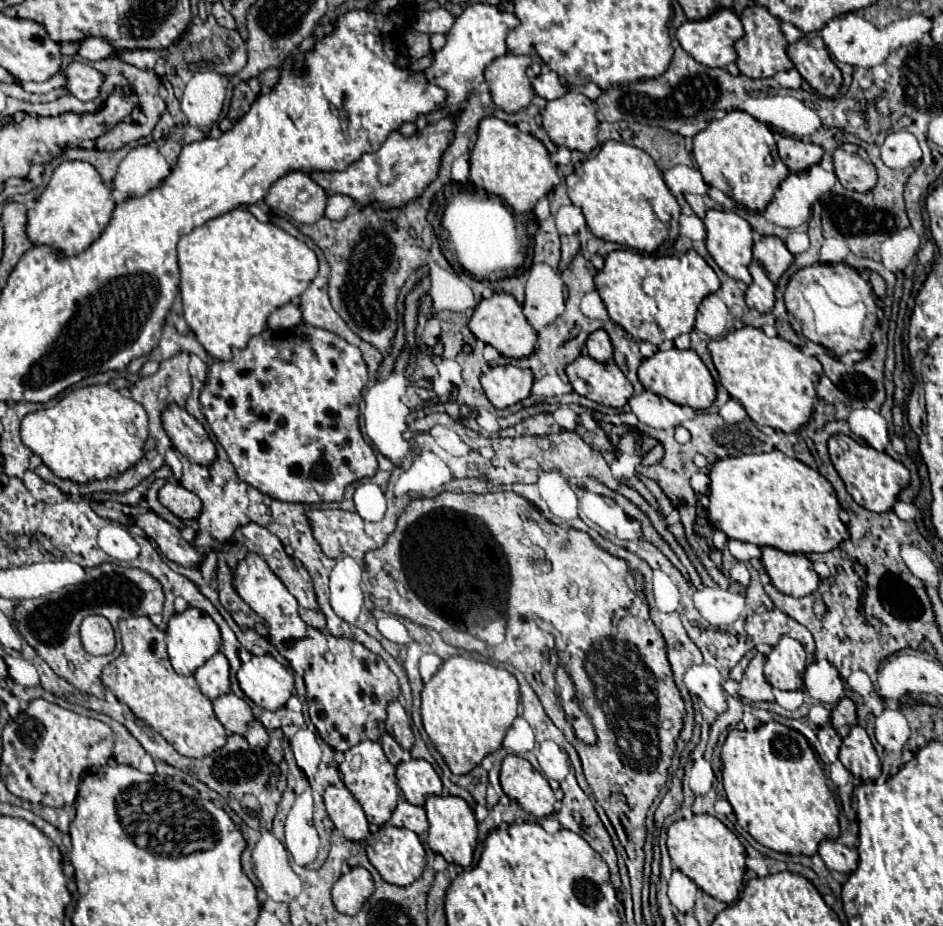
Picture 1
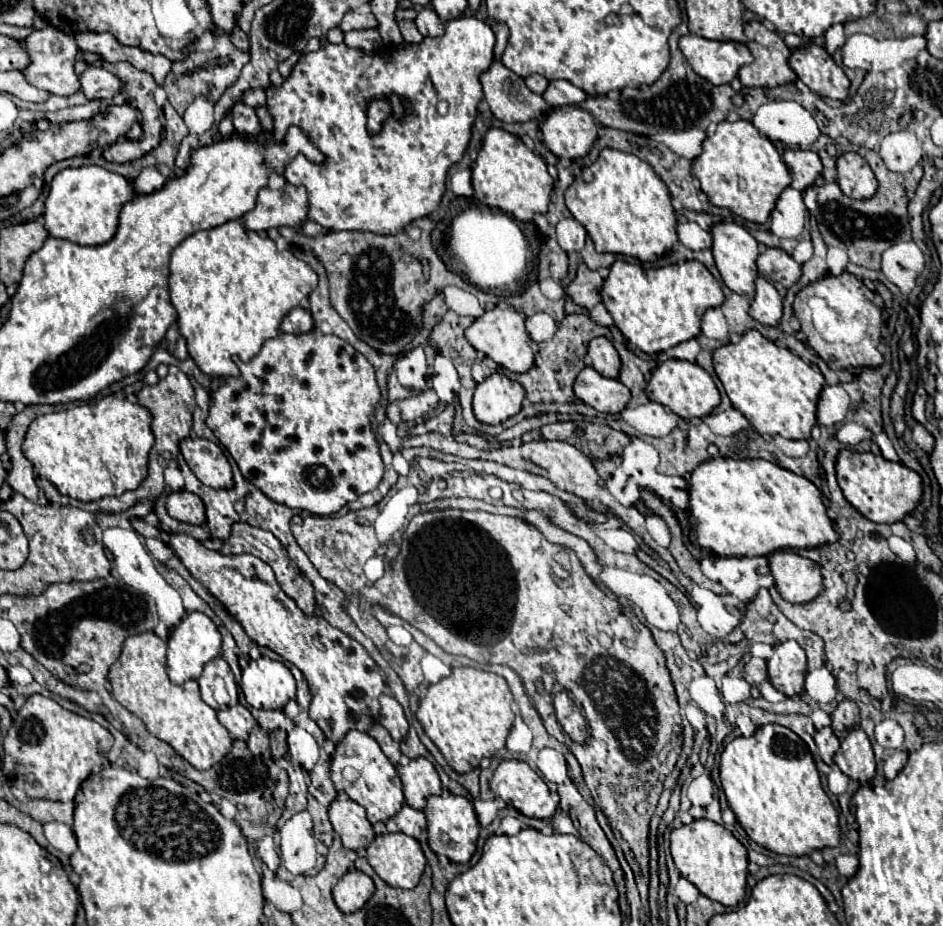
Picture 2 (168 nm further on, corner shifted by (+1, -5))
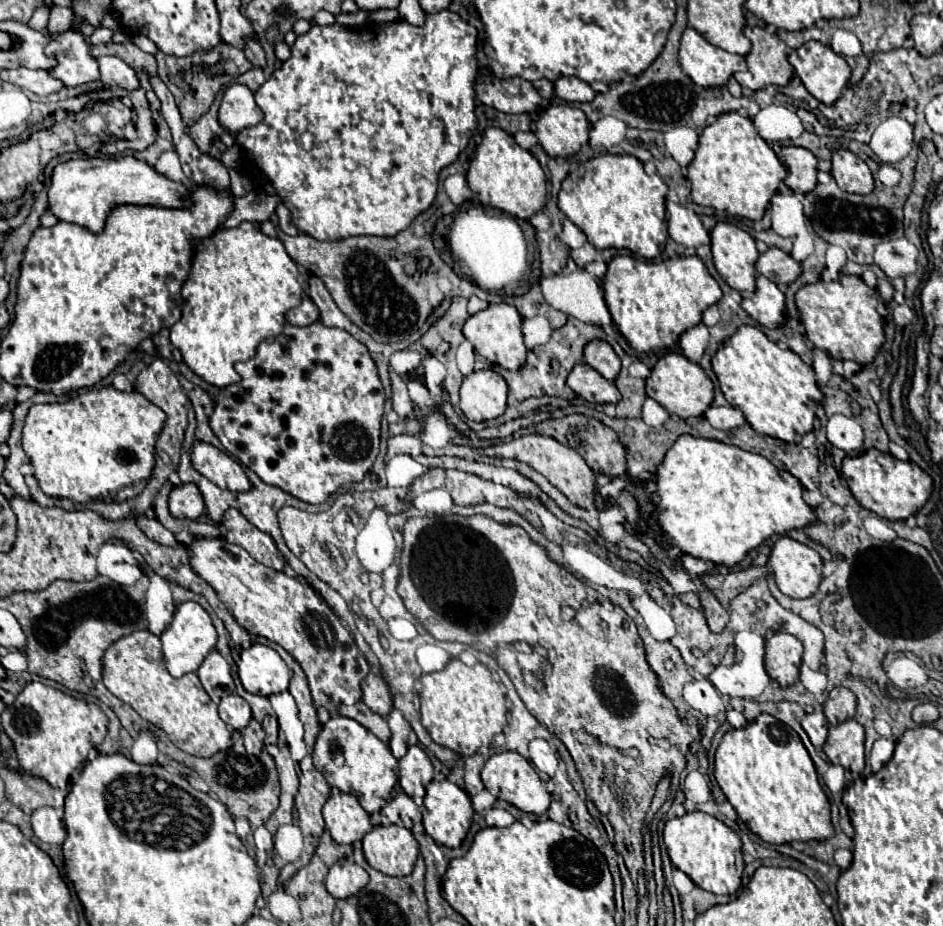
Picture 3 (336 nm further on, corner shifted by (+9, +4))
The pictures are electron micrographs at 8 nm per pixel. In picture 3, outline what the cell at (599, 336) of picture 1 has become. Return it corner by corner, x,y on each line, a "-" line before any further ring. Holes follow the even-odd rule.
595,340
585,346
585,362
607,380
615,380
615,376
619,376
621,370
619,356
603,340

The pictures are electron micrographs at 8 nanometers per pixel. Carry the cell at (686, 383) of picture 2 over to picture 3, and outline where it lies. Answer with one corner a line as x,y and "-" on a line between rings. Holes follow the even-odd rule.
671,352
655,364
651,376
647,378
647,396
657,400
669,414
679,418
699,418
713,402
713,382
699,364
687,360
683,354

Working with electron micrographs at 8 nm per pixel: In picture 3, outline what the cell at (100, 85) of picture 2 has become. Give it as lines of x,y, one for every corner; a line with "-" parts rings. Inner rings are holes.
101,56
99,70
101,70
101,82
105,84
105,88
109,86
121,86
125,90
139,88
137,72
117,56

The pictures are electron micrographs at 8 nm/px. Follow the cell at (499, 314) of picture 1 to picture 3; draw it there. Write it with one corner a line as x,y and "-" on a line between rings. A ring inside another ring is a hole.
491,304
489,308
477,312
471,316
465,326
463,334
465,338
473,344
475,354
487,358
491,364
497,364
507,370
519,370
525,364
527,358
527,346
523,342
523,332
521,332
521,314
517,312
515,306
509,304

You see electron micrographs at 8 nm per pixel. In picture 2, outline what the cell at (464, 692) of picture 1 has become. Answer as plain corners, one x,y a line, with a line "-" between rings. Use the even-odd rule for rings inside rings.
457,667
449,677
429,685
427,697
419,703
415,715
429,739
447,759
449,767
457,773
469,773
479,767
481,759
493,757
505,747
515,719
511,701
513,697
503,677
475,667

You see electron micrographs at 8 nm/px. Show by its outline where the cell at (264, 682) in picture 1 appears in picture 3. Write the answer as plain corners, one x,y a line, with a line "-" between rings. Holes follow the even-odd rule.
253,644
243,650
237,668
245,690
251,694
271,696
285,692
291,680
291,670
283,658
271,646
263,644

